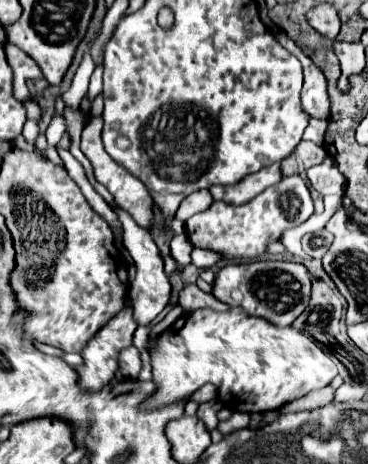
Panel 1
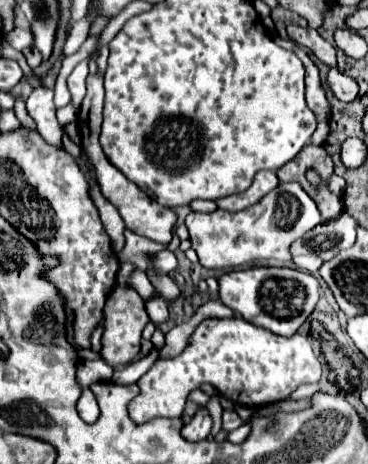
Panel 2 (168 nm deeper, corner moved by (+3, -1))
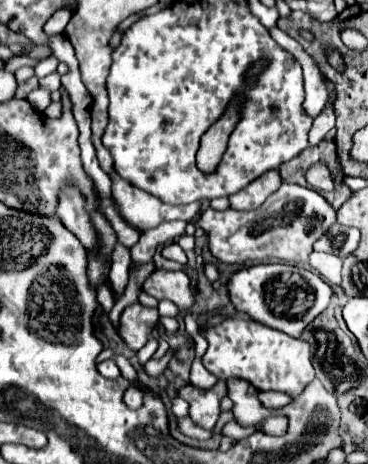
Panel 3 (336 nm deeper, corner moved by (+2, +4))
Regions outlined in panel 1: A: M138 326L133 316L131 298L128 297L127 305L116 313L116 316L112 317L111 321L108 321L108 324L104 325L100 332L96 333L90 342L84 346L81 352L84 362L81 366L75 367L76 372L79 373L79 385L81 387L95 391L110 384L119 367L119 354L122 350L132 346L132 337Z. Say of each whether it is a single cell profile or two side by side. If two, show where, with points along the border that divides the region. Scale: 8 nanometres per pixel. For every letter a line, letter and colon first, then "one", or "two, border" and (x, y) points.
A: one

